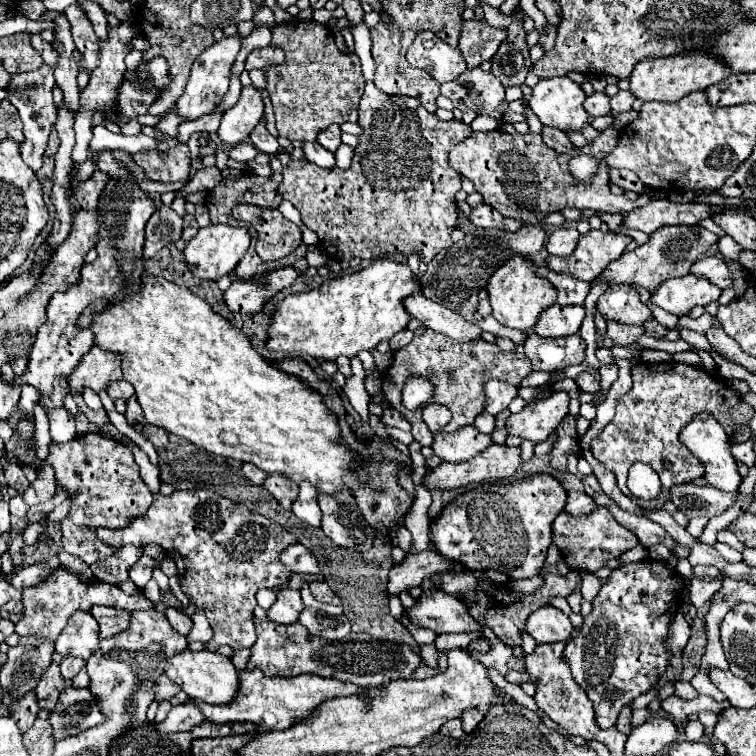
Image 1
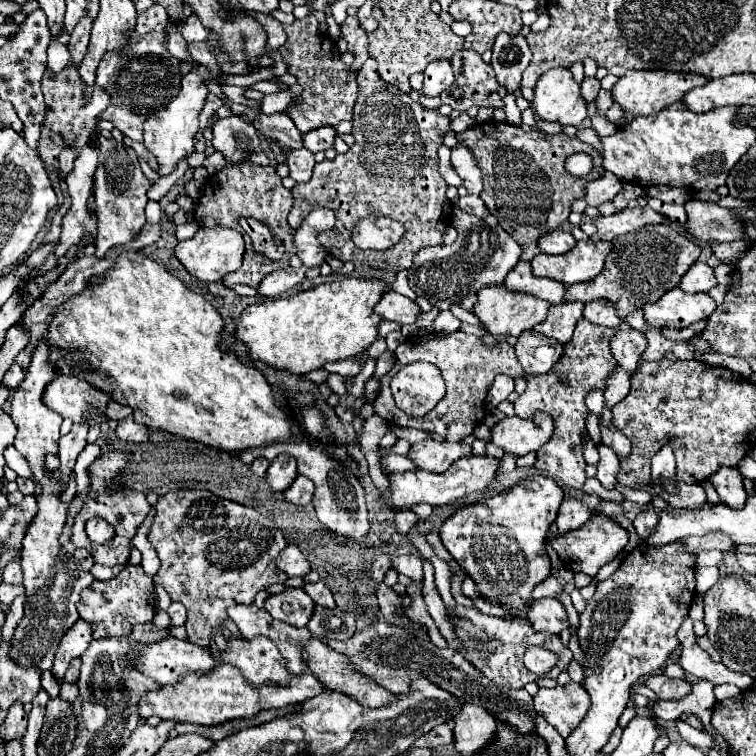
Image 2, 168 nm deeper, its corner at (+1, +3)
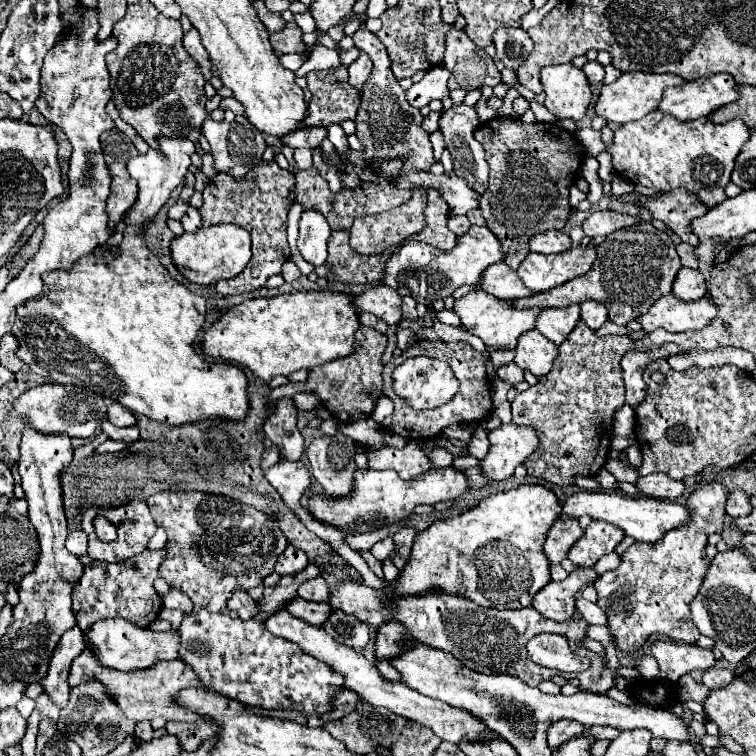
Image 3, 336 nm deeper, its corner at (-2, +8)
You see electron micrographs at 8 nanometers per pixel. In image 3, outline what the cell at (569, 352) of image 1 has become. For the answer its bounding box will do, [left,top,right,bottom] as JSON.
[514,330,558,378]

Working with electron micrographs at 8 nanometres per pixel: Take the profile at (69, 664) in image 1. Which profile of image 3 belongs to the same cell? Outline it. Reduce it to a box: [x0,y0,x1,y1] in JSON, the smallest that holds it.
[68,648,204,722]

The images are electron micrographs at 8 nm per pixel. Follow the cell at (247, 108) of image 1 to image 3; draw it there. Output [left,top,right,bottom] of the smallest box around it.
[202,116,266,178]

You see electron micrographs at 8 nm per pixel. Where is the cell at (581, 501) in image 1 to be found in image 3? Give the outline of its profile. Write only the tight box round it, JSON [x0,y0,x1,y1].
[544,520,584,564]

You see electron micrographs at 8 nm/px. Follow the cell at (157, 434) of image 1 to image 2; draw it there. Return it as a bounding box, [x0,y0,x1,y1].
[115,417,149,443]

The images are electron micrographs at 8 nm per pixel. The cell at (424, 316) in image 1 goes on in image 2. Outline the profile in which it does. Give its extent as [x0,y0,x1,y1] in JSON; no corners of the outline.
[373,289,421,325]

